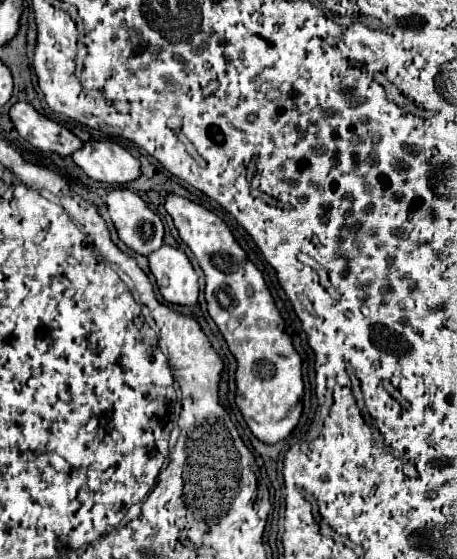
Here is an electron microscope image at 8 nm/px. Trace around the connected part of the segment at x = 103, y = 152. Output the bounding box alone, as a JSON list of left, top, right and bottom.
[73,140,141,184]

